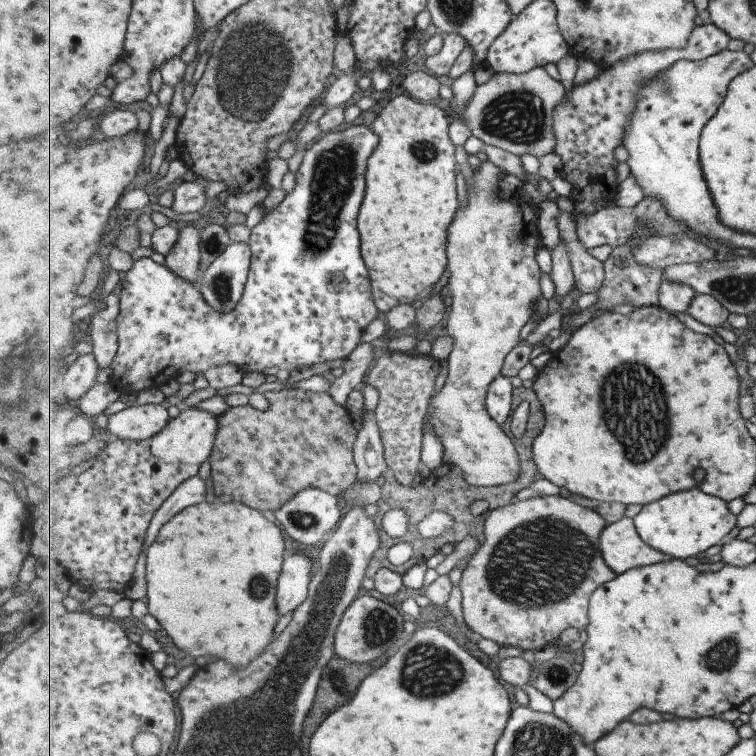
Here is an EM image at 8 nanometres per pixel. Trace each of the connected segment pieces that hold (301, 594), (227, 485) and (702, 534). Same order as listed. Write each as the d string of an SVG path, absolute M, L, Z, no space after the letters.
M289 553L278 580L278 608L281 616L294 613L307 600L314 557Z
M282 389L267 392L265 398L269 404L268 408L264 411L257 410L257 408L253 408L251 404L247 403L246 405L230 408L227 412L219 416L219 430L211 458L211 477L215 499L219 498L227 503L231 501L242 502L251 508L272 514L273 512L277 512L279 508L283 508L283 504L289 502L291 498L295 498L301 490L309 487L323 489L333 494L333 496L341 497L341 494L343 494L345 490L349 490L358 480L358 464L355 462L354 447L359 431L355 428L355 424L353 424L350 411L343 408L341 404L337 404L337 402L333 400L333 396L326 392L315 393L301 389Z
M699 487L669 494L661 500L646 504L634 517L642 539L673 559L702 556L711 546L722 545L737 526L737 516L729 510L727 500L711 496Z

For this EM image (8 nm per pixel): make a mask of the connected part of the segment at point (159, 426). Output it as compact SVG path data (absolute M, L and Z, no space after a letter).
M160 403L133 405L112 414L107 429L118 439L139 442L159 434L171 419Z

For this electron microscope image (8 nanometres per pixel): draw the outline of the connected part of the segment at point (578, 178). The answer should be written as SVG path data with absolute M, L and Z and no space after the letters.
M712 22L697 26L683 50L657 50L629 56L615 66L602 67L597 75L582 86L573 87L573 92L555 110L557 148L554 153L563 158L563 175L574 186L576 212L583 216L589 216L589 212L600 212L607 206L607 192L619 190L619 176L615 174L619 160L615 158L615 150L625 142L627 128L639 106L639 92L679 60L705 60L729 48L731 41L727 32Z

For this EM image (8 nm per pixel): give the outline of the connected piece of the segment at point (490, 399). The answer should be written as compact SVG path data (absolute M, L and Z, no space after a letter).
M499 375L499 378L491 384L487 395L487 410L495 422L505 424L509 420L509 414L514 412L514 406L511 406L514 390L513 382L507 376Z

